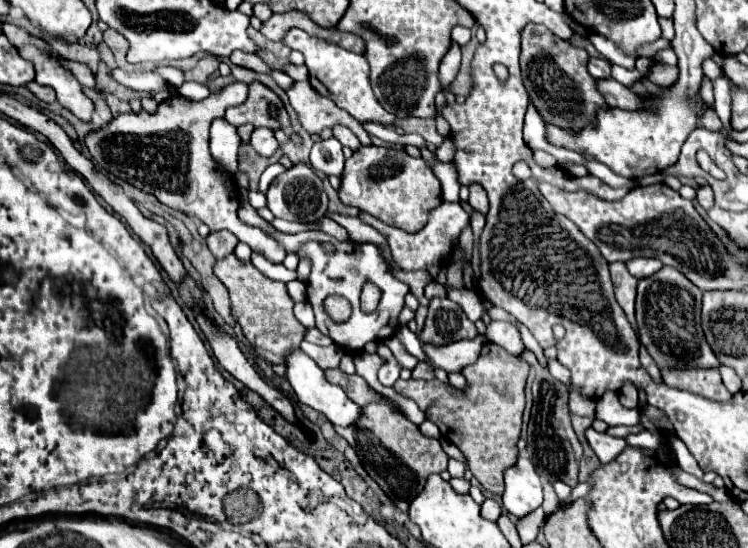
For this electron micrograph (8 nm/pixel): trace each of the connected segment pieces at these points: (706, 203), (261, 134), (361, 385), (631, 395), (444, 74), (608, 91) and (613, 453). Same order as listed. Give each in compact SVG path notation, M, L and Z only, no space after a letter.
M709 185L701 186L697 189L696 198L705 210L709 210L714 205L714 192Z
M256 128L250 136L250 144L262 156L272 156L278 150L278 140L270 128Z
M340 368L326 370L324 374L326 374L326 380L328 380L330 384L338 384L338 386L348 394L348 398L354 400L358 406L366 406L368 402L380 402L382 398L388 402L388 398L386 398L384 394L378 394L376 390L372 390L372 388L368 386L368 382L366 382L362 376L358 376L358 374L348 376L348 374L344 374Z
M624 382L622 390L618 390L620 404L626 408L638 408L638 390L632 382Z
M452 42L448 52L444 54L444 58L440 62L440 82L442 82L442 88L448 88L448 84L456 78L458 68L460 68L460 46L456 42Z
M600 78L600 80L596 80L596 88L604 96L604 100L606 100L606 104L610 108L636 110L640 106L638 96L632 90L628 90L624 84L616 82L614 78Z
M594 428L586 430L586 440L588 440L590 448L596 452L596 456L600 458L602 464L612 462L626 448L626 442L622 438L612 438L606 432L600 434Z

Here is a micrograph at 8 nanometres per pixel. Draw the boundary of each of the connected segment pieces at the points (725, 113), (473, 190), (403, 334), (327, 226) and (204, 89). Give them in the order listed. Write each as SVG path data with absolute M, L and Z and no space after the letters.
M724 78L713 81L714 110L720 116L723 126L728 128L731 115L731 93Z
M472 184L472 186L468 186L468 190L470 190L468 204L470 204L474 210L486 214L486 210L488 210L488 196L486 196L486 190L484 190L480 184Z
M400 328L396 336L402 340L404 348L406 348L406 350L408 350L412 356L416 356L418 360L430 362L430 360L428 360L428 356L424 354L424 350L422 350L422 344L418 344L418 338L416 338L416 334L414 334L414 332L410 332L408 328Z
M324 216L320 219L319 230L333 236L339 241L350 241L350 237L345 228L329 217Z
M185 82L177 89L181 96L193 101L199 101L211 94L211 90L205 85L196 82Z

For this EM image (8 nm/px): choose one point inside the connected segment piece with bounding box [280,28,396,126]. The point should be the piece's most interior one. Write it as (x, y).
(336, 73)

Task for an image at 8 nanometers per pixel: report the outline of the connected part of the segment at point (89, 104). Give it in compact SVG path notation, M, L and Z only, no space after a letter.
M34 46L18 48L20 56L34 64L36 70L36 82L40 86L54 86L58 102L68 108L74 116L78 116L82 122L90 122L94 114L94 102L82 92L82 86L78 80L70 74L70 70L62 68L58 62L54 62L54 54L42 52Z

